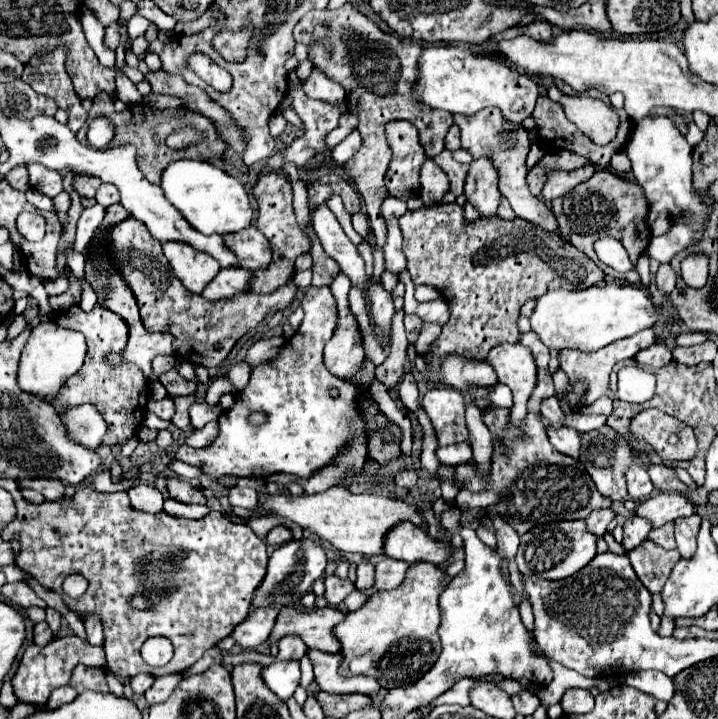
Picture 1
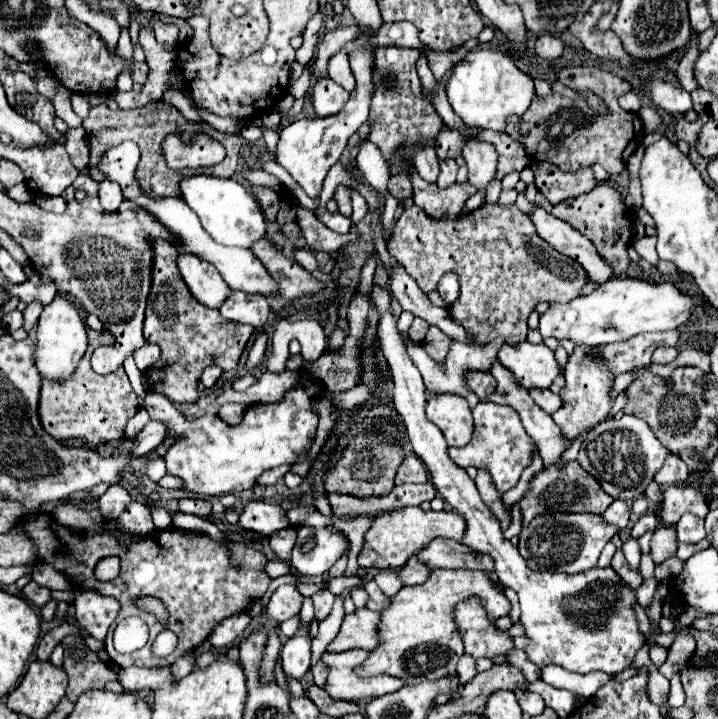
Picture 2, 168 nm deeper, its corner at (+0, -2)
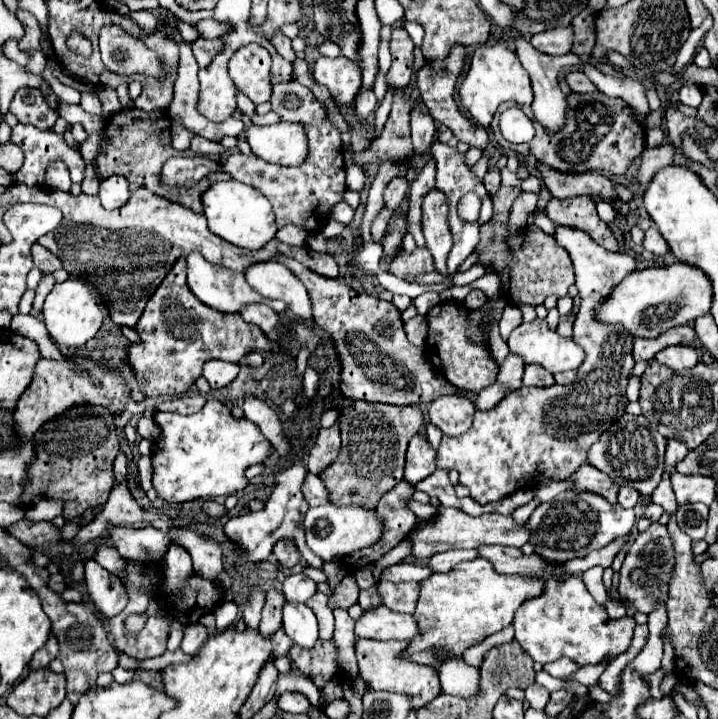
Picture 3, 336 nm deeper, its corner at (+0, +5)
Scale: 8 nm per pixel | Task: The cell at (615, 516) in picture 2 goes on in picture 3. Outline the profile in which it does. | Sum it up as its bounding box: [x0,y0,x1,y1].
[618,485,640,509]

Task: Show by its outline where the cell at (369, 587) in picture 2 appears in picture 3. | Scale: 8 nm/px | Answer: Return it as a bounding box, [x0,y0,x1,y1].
[378,581,420,615]

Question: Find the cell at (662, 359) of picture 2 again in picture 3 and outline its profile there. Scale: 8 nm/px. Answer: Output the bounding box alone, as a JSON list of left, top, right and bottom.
[656,345,700,371]

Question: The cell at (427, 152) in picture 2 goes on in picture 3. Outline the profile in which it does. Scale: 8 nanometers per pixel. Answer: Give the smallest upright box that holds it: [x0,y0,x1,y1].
[410,103,436,153]

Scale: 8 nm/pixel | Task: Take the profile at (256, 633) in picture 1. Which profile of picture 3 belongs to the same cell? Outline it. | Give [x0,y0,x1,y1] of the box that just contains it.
[282,573,318,603]

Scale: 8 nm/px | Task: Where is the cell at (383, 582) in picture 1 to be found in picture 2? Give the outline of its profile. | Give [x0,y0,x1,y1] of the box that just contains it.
[396,558,430,586]

